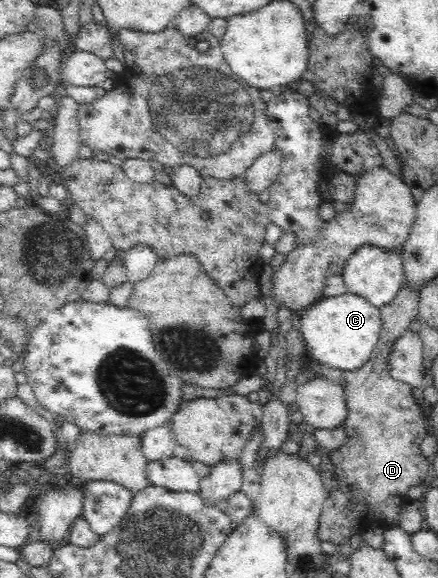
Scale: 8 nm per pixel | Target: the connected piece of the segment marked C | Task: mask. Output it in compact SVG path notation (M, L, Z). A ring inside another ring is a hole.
M347 292L340 296L324 297L299 312L297 324L309 358L342 372L352 372L370 359L380 337L381 315L375 305Z

